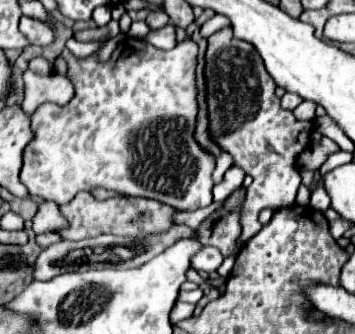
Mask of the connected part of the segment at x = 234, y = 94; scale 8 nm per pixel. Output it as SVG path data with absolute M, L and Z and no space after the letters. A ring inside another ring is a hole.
M228 28L208 38L206 84L212 138L222 146L222 150L232 154L236 166L254 178L252 186L248 186L240 214L242 232L238 240L248 242L262 228L258 222L258 212L264 208L278 210L294 204L300 186L296 158L308 146L312 122L300 122L292 112L280 106L280 98L274 94L274 80L270 74L266 74L262 58L258 58L254 46L234 38L232 30Z

